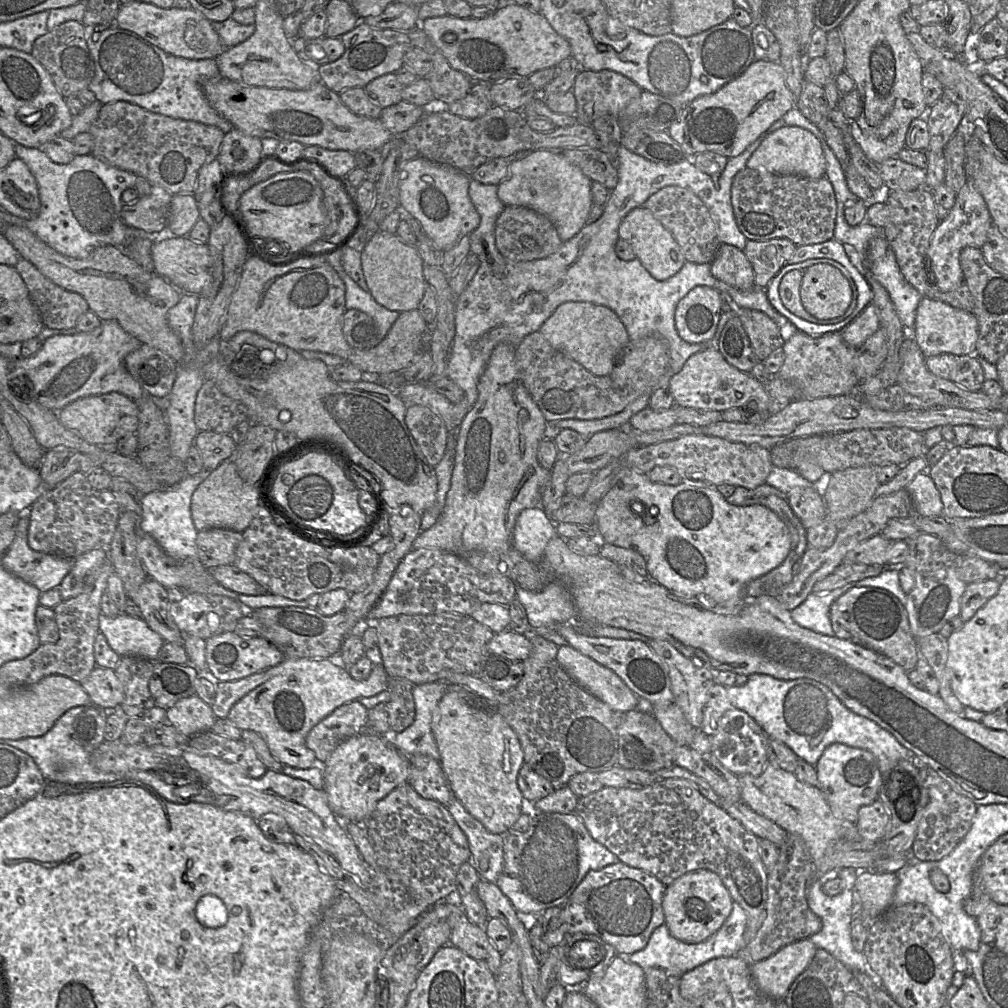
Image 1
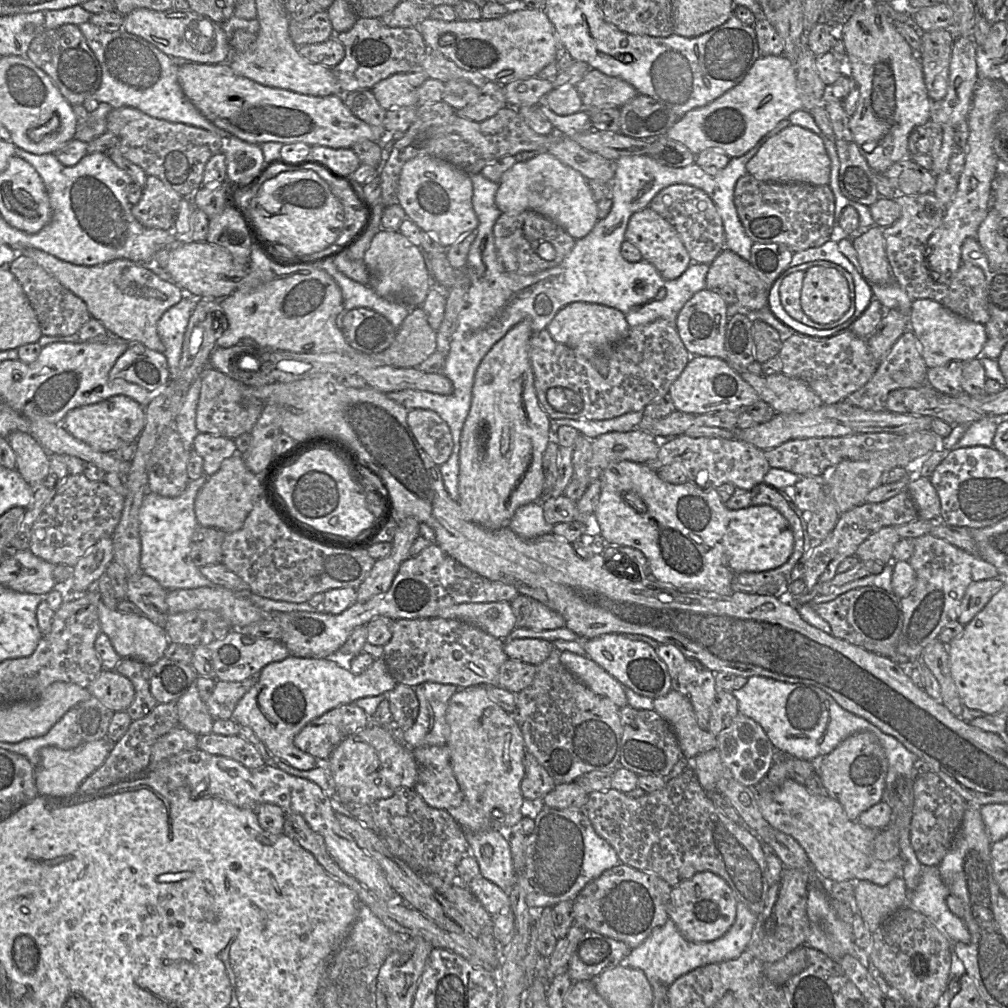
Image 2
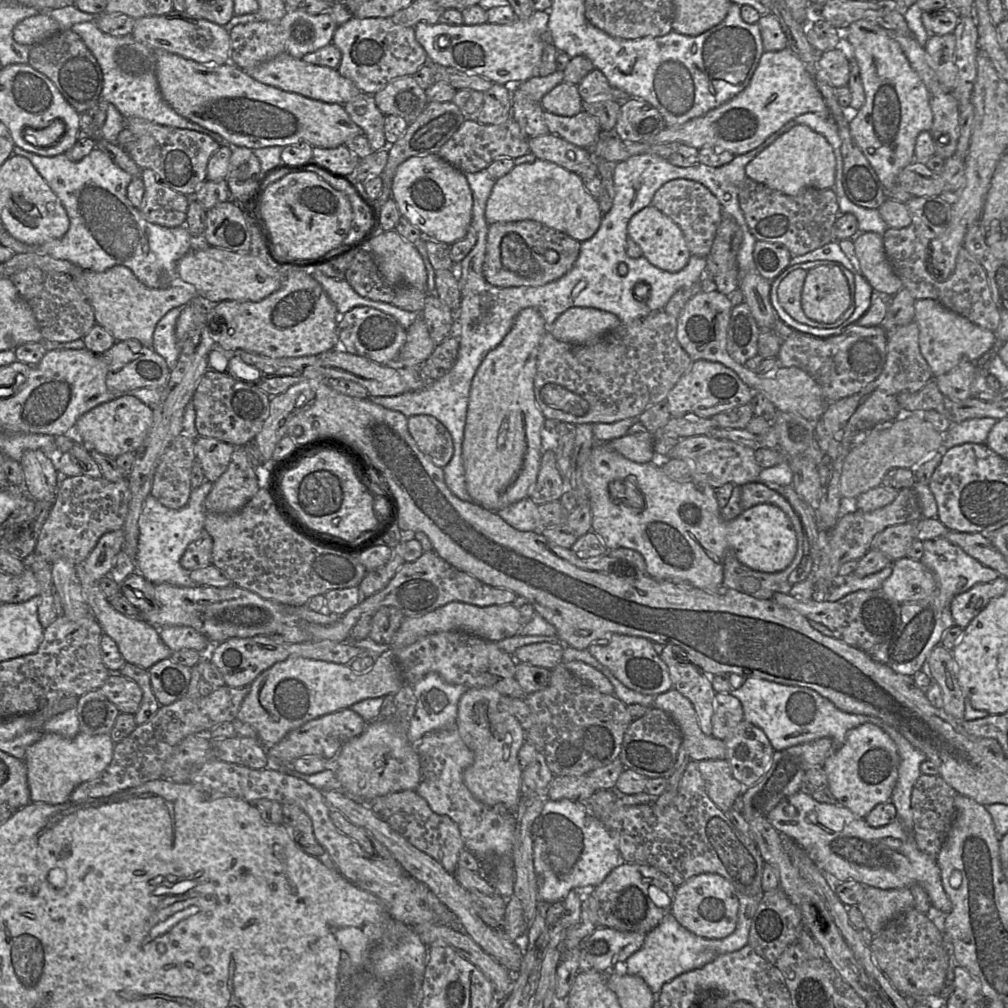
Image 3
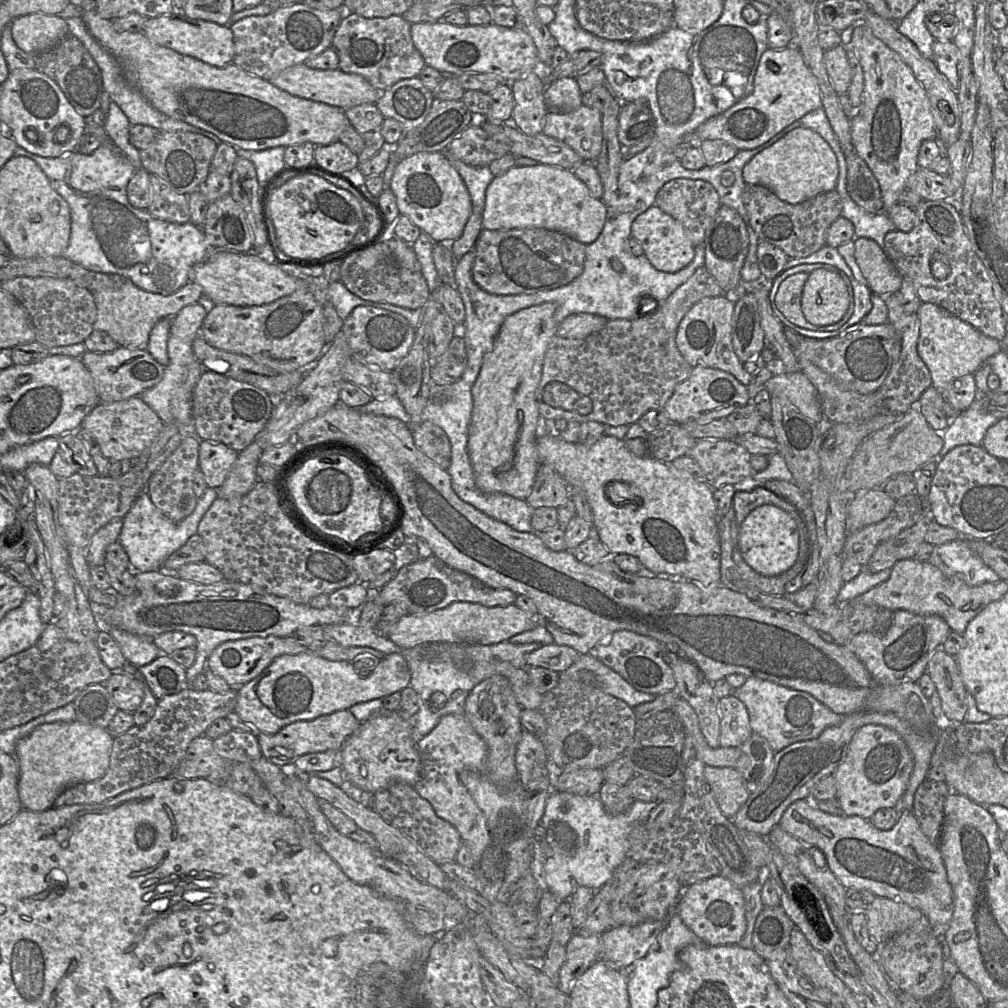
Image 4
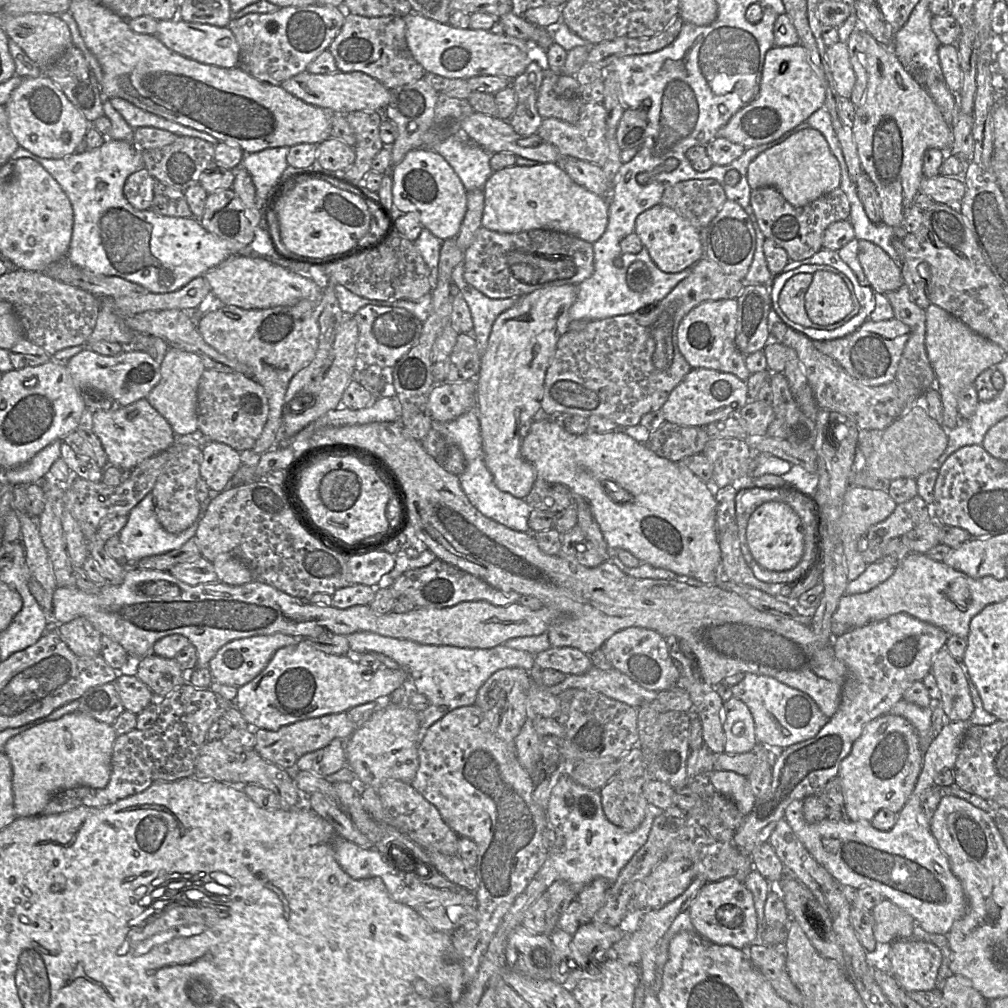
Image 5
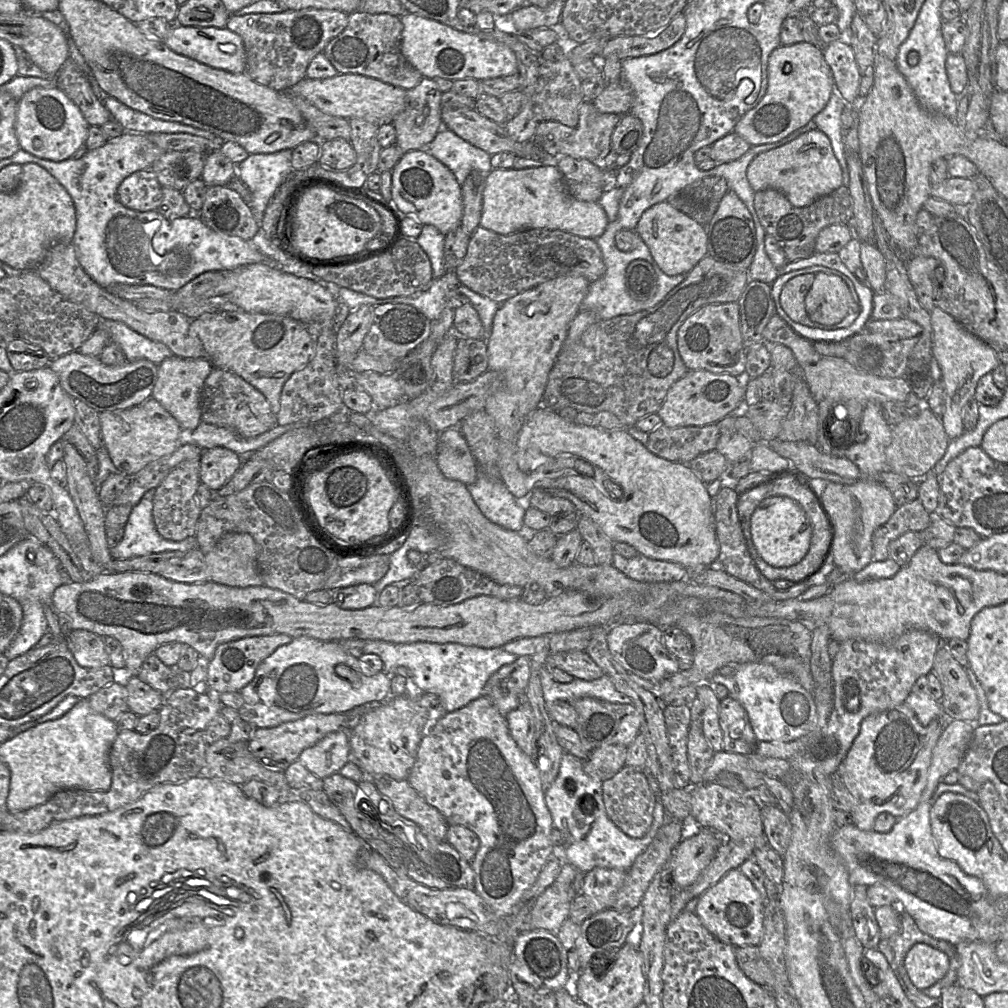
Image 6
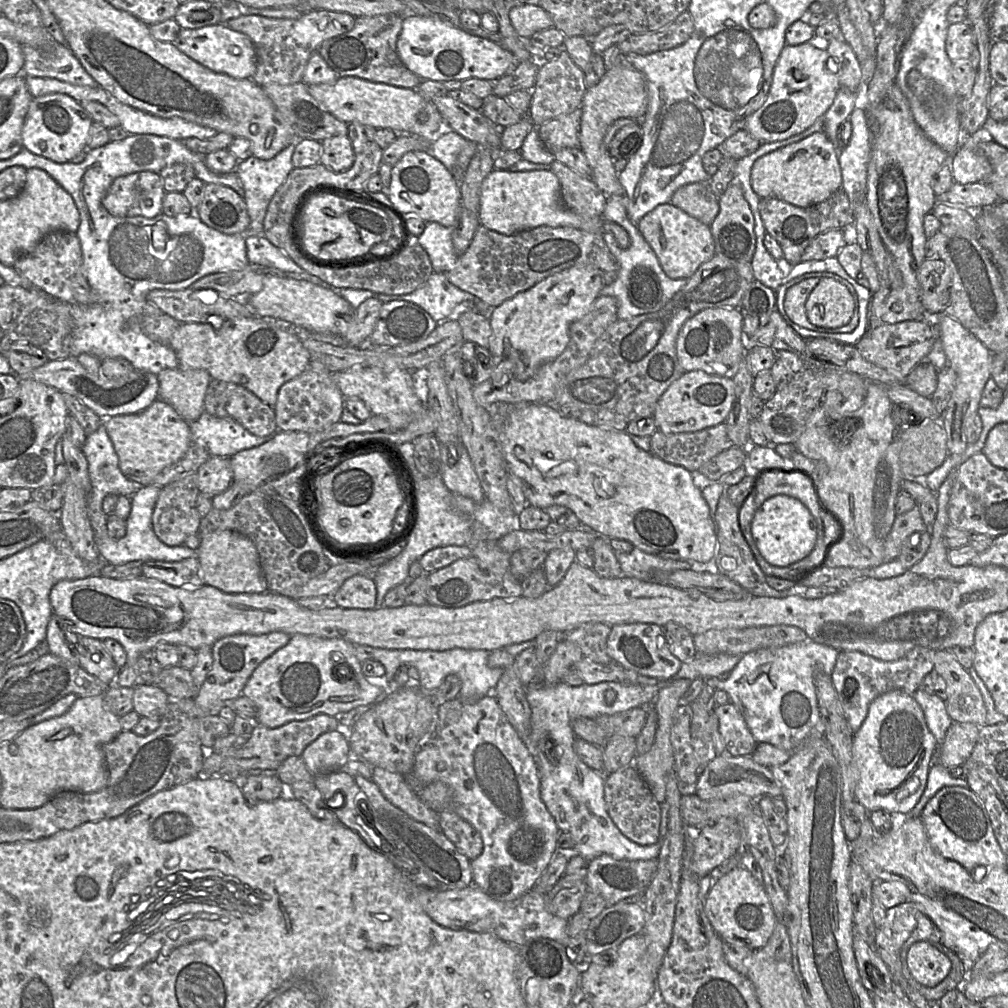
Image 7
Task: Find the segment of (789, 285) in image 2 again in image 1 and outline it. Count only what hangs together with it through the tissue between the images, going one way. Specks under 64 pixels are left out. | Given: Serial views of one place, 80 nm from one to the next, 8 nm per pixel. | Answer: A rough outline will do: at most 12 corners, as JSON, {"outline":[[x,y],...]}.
{"outline":[[792,270],[780,282],[783,305],[796,316],[816,324],[834,324],[848,317],[821,320],[802,305],[800,287],[804,271]]}

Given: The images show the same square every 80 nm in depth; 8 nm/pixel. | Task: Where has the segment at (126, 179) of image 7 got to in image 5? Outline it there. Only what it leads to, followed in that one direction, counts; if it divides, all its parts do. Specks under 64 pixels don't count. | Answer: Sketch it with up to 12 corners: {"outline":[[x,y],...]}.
{"outline":[[146,168],[131,174],[123,188],[130,205],[149,210],[154,181]]}

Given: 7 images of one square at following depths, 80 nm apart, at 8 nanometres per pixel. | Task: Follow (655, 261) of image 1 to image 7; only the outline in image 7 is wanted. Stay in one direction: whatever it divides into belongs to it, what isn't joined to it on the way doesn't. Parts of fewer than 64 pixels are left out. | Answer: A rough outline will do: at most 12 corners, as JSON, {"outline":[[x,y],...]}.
{"outline":[[672,203],[637,228],[671,279],[716,254],[710,226]]}

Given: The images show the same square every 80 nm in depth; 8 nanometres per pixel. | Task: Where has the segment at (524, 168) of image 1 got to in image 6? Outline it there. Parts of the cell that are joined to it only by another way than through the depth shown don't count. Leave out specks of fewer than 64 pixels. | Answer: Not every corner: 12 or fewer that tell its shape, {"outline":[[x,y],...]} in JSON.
{"outline":[[554,161],[492,169],[480,226],[597,239],[599,202],[568,193]]}

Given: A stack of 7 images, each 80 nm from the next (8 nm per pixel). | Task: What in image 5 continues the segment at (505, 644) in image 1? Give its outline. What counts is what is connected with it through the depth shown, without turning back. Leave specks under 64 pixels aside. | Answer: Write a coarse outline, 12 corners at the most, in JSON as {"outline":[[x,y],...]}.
{"outline":[[552,647],[534,656],[542,669],[586,673],[593,662],[574,647]]}

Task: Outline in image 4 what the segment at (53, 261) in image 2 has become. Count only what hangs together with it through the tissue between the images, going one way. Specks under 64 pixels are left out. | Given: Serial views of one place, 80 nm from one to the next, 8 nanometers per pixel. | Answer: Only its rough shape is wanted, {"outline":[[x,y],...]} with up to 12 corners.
{"outline":[[125,279],[92,294],[94,330],[146,349],[156,323],[197,303],[189,281],[161,295]]}

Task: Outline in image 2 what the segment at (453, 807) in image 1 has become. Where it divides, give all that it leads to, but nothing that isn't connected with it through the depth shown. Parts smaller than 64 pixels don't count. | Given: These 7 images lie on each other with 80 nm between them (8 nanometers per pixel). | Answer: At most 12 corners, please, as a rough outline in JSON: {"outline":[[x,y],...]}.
{"outline":[[505,831],[465,832],[480,876],[508,893],[516,881]]}

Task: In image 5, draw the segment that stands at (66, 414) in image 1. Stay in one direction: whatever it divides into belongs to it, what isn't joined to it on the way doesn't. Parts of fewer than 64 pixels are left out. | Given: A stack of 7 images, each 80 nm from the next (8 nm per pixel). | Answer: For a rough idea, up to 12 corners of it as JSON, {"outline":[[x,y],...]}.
{"outline":[[146,398],[93,412],[108,463],[129,470],[176,442]]}

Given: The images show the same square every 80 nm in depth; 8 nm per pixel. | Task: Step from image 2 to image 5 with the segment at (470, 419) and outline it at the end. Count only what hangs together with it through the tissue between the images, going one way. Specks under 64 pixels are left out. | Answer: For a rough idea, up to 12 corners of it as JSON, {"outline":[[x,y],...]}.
{"outline":[[577,286],[535,290],[495,320],[477,376],[484,460],[525,499],[521,455]]}

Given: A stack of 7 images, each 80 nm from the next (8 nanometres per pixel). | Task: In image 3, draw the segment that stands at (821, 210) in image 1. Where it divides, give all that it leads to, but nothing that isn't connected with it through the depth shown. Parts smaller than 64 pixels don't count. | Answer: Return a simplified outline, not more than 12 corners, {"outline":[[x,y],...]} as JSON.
{"outline":[[745,177],[756,240],[792,256],[834,240],[833,188],[786,195]]}

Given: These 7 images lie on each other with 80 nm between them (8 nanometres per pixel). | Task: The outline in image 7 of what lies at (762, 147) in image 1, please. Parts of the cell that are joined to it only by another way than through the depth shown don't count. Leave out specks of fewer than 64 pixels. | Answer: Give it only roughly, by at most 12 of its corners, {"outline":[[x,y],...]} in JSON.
{"outline":[[824,131],[757,159],[760,199],[798,207],[842,187],[839,151]]}

